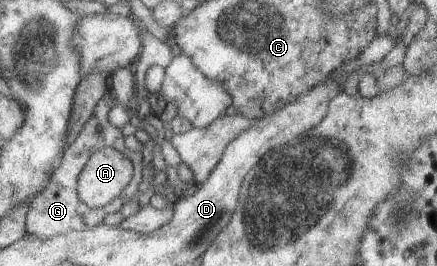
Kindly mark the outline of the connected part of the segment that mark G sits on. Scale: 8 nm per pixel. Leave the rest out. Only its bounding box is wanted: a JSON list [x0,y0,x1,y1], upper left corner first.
[26,89,145,239]

